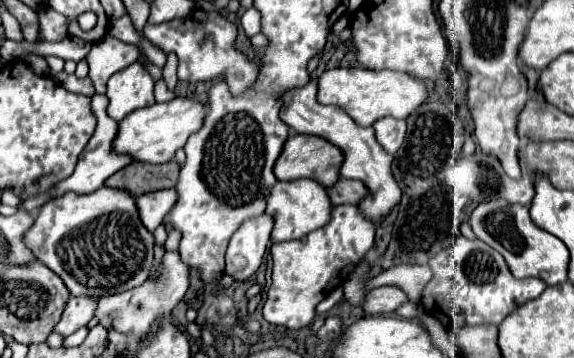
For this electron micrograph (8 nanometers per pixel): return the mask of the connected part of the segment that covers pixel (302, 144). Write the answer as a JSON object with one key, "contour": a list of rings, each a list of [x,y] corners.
{"contour":[[[290,135],[286,139],[286,145],[274,165],[274,175],[278,177],[278,181],[294,181],[294,179],[314,179],[318,181],[322,187],[332,187],[340,175],[340,165],[342,165],[342,151],[328,143],[326,139],[318,139],[314,135]]]}

